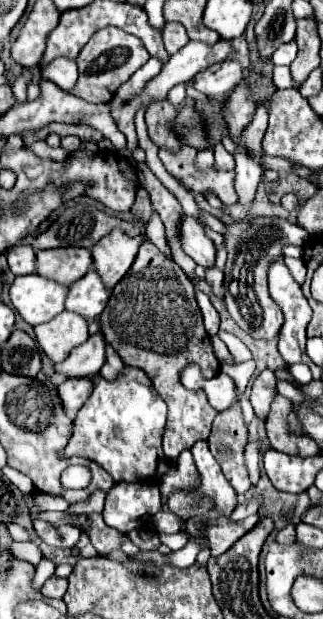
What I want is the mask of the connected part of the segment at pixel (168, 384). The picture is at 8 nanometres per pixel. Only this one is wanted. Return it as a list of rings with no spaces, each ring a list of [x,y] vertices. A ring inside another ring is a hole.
[[[144,241],[140,245],[138,255],[136,255],[130,271],[112,289],[110,301],[108,301],[106,309],[100,315],[100,331],[102,331],[104,339],[116,349],[116,353],[122,357],[122,361],[126,365],[140,367],[142,371],[146,371],[146,375],[152,379],[158,395],[168,405],[168,423],[166,423],[166,433],[164,433],[164,443],[162,443],[166,457],[176,459],[180,455],[180,451],[190,449],[200,439],[208,439],[210,425],[216,417],[216,411],[210,407],[210,403],[206,399],[206,393],[202,389],[188,391],[180,383],[180,369],[186,367],[190,361],[194,361],[202,367],[204,377],[210,379],[220,371],[220,363],[218,363],[218,359],[212,351],[210,335],[204,329],[202,313],[200,313],[200,307],[194,299],[194,285],[192,285],[190,277],[170,257],[160,253],[154,247],[154,243]]]

